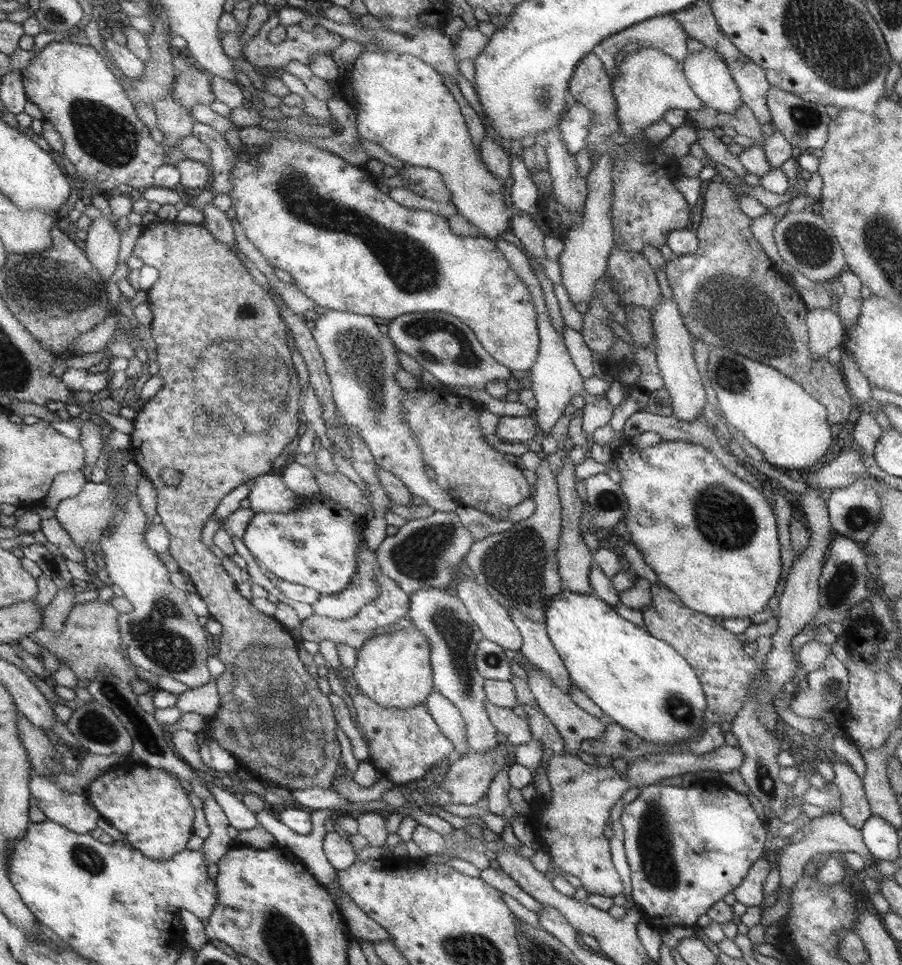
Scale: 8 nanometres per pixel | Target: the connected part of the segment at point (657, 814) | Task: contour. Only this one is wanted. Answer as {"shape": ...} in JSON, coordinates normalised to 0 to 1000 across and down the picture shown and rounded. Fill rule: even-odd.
{"shape":[[[732,811],[724,813],[715,813],[710,817],[708,824],[703,830],[692,835],[691,841],[687,845],[687,852],[692,857],[692,879],[696,895],[700,902],[701,930],[703,936],[713,942],[715,949],[713,950],[725,962],[733,964],[738,960],[765,962],[772,960],[774,949],[778,949],[785,941],[789,941],[789,937],[794,937],[796,933],[800,933],[800,928],[805,928],[807,924],[816,922],[817,918],[823,916],[829,906],[831,897],[847,888],[847,875],[849,875],[849,858],[847,852],[843,850],[843,846],[836,841],[831,826],[823,823],[816,823],[816,820],[807,819],[807,829],[794,829],[789,827],[789,823],[783,817],[752,817],[752,815],[732,815]]]}

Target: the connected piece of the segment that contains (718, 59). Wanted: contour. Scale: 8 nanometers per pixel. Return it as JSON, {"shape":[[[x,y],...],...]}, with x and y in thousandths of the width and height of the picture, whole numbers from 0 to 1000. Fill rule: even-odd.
{"shape":[[[792,51],[763,55],[758,66],[761,84],[783,111],[809,117],[823,109],[822,94],[805,63]]]}

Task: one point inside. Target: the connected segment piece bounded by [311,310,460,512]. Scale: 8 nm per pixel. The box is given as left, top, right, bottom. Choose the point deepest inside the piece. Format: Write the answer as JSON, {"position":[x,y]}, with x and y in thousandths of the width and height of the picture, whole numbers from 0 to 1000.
{"position":[400,376]}

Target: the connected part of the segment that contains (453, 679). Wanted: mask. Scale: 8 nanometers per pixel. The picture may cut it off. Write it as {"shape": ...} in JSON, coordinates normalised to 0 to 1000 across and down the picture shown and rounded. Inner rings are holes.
{"shape":[[[475,609],[455,617],[455,630],[451,634],[457,645],[468,658],[472,658],[477,666],[477,688],[480,689],[481,715],[499,725],[517,749],[517,767],[521,769],[521,776],[530,781],[543,779],[552,773],[550,767],[550,752],[543,746],[539,727],[538,702],[530,696],[528,678],[537,656],[530,651],[529,645],[520,636],[520,631],[504,618],[488,611],[488,609]]]}

